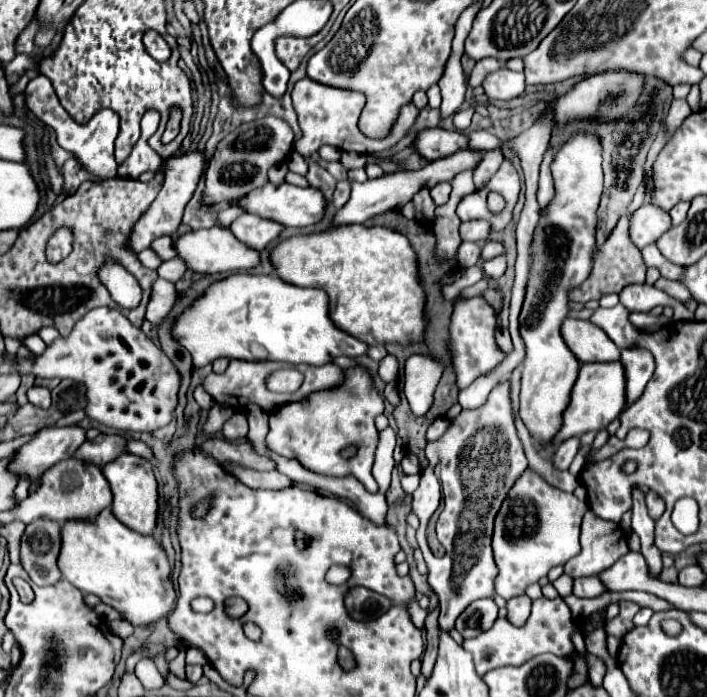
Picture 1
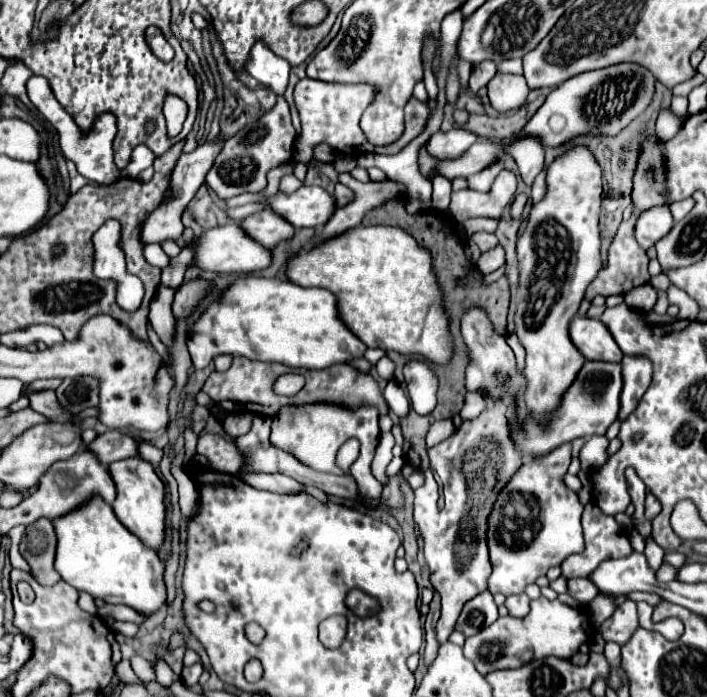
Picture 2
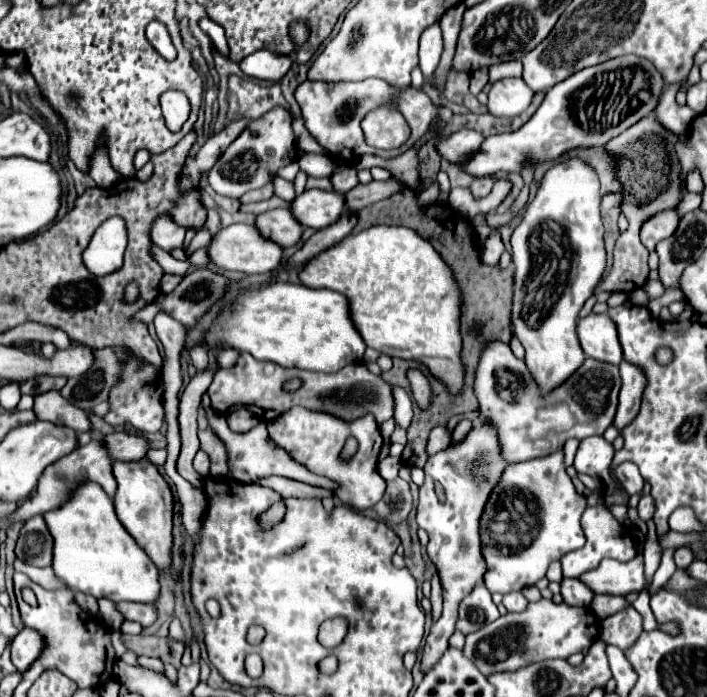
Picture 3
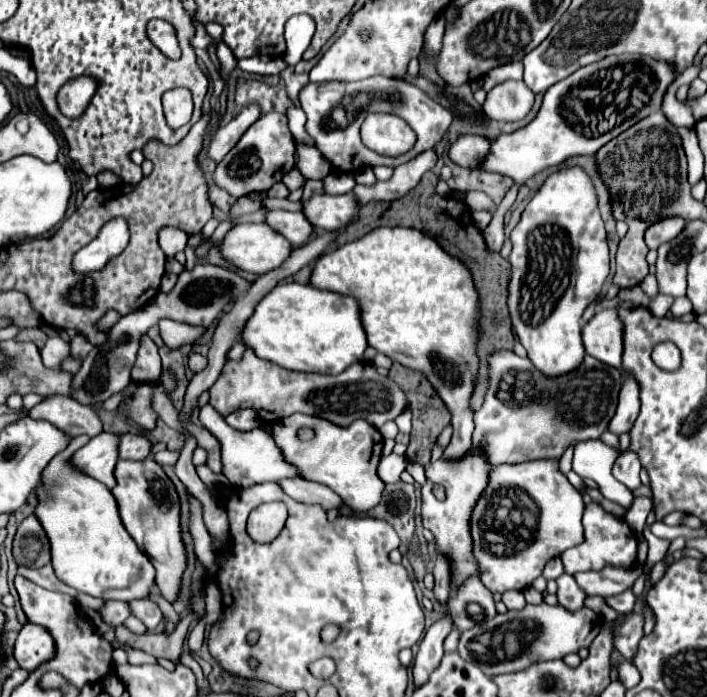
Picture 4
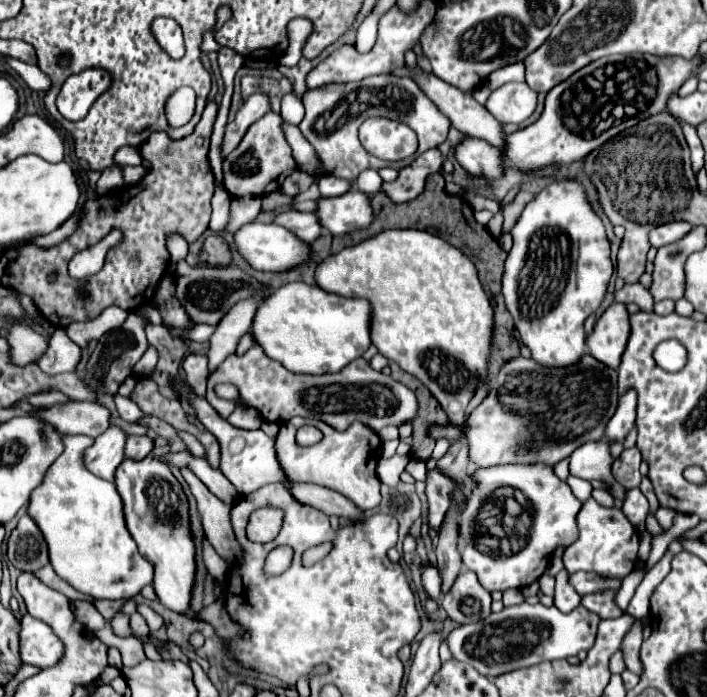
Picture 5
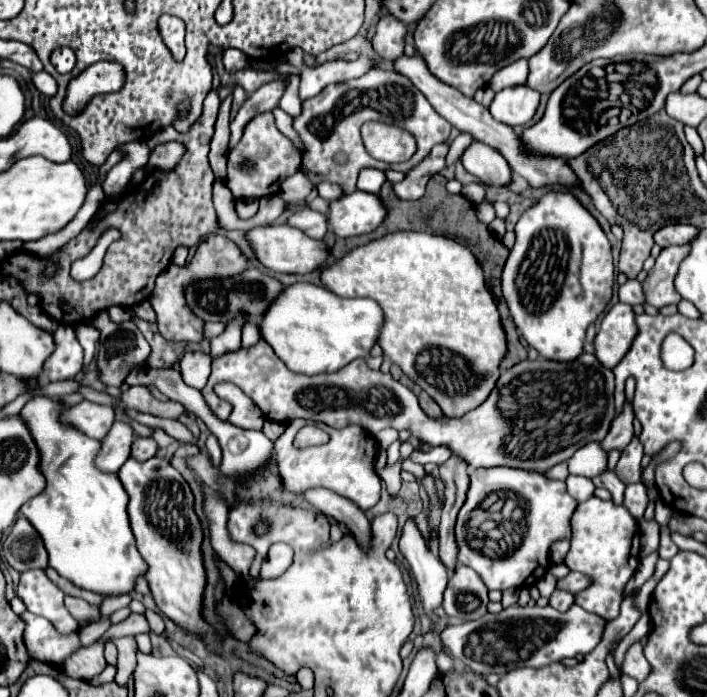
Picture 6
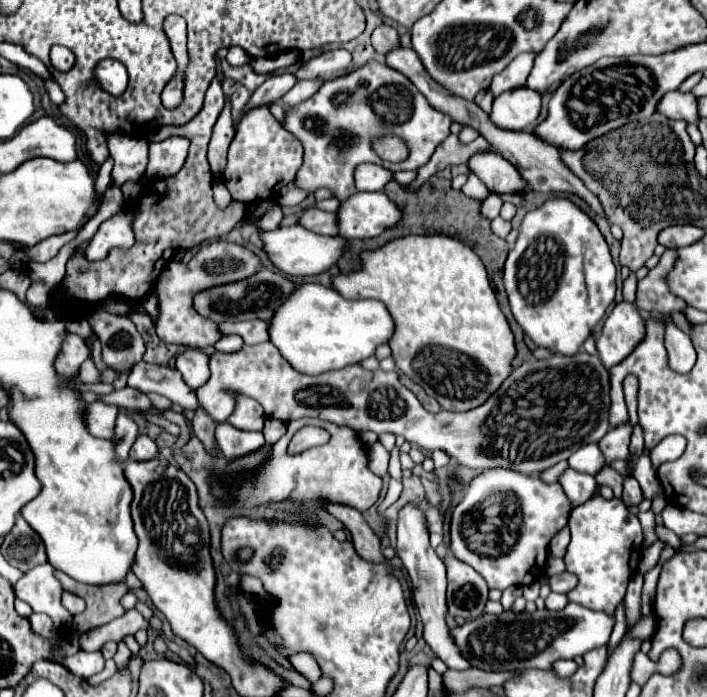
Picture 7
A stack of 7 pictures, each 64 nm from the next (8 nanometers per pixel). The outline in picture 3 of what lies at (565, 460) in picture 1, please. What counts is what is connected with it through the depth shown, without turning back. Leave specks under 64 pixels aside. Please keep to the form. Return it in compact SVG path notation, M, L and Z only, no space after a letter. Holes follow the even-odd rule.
M560 450L552 456L508 464L488 496L480 516L480 538L486 560L484 584L492 594L536 584L544 578L550 562L584 546L580 516L586 510L586 498L576 492L562 458L564 452Z

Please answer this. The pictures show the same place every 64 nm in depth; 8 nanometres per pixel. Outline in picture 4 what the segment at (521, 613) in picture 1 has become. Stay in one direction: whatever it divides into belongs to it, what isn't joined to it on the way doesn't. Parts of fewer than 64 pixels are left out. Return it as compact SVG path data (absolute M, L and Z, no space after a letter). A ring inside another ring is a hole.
M508 590L502 594L502 602L506 604L508 610L518 610L518 608L524 608L526 600L524 600L524 594L518 592L518 590Z

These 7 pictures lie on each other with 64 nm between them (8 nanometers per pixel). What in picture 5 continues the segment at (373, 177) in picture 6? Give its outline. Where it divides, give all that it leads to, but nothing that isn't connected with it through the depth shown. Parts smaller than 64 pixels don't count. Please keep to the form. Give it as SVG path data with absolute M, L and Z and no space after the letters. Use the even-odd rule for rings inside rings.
M364 170L364 172L358 176L358 180L356 180L356 188L358 188L360 192L372 196L372 194L376 194L376 192L382 188L382 182L384 182L384 180L380 178L380 174L378 174L376 170Z

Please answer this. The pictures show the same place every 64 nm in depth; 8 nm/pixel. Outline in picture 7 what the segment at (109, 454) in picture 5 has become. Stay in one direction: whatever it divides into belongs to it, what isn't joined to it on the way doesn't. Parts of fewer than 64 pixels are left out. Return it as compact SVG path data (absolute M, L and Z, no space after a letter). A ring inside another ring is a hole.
M118 414L116 420L116 452L120 460L128 460L128 452L138 438L138 424L126 414Z

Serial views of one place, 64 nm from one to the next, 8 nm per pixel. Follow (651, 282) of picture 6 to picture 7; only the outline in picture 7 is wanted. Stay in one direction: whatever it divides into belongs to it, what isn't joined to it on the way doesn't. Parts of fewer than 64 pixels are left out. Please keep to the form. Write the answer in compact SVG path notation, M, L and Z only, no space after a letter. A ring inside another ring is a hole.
M666 250L658 262L656 268L652 268L648 272L646 278L642 278L638 282L638 290L636 290L636 306L646 310L646 312L660 312L662 316L670 318L674 312L680 312L684 314L686 310L686 304L684 300L676 298L674 294L670 294L666 282L664 282L664 276L666 272L672 268L676 260L676 252L674 250Z

